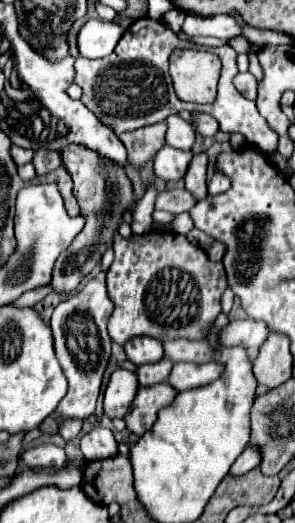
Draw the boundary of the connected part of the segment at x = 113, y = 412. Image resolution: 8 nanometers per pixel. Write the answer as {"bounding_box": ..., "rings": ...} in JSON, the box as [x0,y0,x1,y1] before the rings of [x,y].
{"bounding_box":[103,368,139,420],"rings":[[[117,368],[111,374],[109,384],[105,388],[105,396],[103,396],[105,416],[109,416],[111,420],[113,418],[123,418],[127,414],[137,390],[139,390],[137,376],[129,370]]]}

